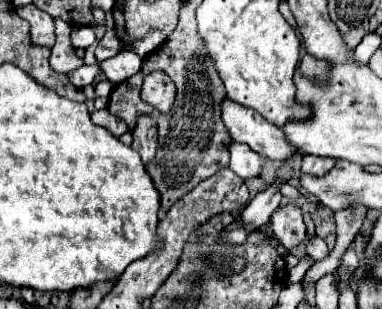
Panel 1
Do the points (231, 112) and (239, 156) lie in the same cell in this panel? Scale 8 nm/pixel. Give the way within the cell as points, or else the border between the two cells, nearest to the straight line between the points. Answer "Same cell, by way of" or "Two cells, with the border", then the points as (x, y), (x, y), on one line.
Two cells, with the border (232, 141), (247, 144), (250, 148), (252, 148), (252, 150), (254, 150), (254, 152), (259, 152), (268, 160)

